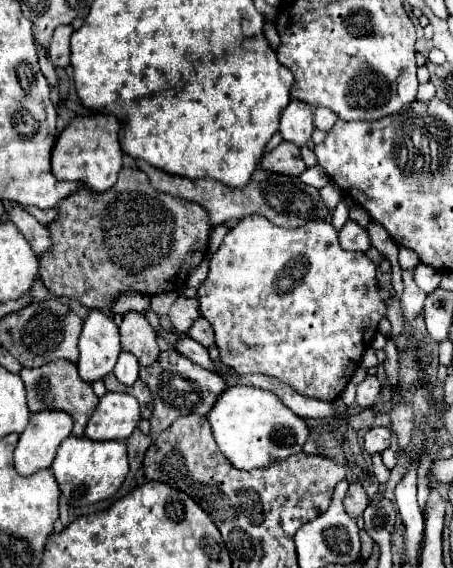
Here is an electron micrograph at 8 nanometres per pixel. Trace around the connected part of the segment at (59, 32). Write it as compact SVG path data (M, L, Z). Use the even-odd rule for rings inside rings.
M67 24L67 26L59 26L51 38L51 44L47 48L47 54L51 58L51 62L59 68L65 68L69 64L69 56L71 56L71 50L69 50L69 38L73 34L73 28Z

